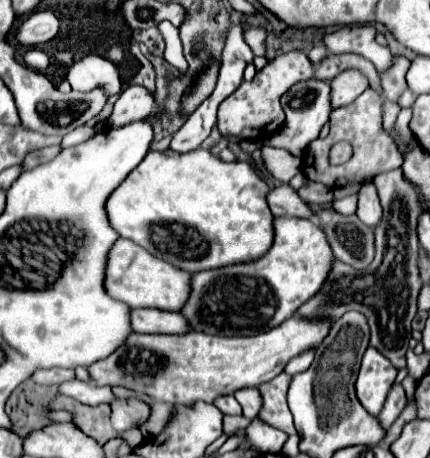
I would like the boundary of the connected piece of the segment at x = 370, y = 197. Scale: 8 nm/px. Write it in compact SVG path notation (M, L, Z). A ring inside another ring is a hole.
M366 182L360 190L358 190L358 214L360 220L370 226L376 228L378 222L382 220L382 206L380 206L380 198L376 192L376 186L372 182Z

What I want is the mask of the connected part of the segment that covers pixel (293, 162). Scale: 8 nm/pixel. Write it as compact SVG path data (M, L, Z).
M262 146L262 160L266 170L284 184L288 184L300 172L302 166L302 160L296 160L296 156L272 146Z

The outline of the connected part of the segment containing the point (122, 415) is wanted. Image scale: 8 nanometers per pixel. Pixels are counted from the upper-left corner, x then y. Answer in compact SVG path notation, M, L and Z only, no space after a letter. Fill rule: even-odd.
M116 398L112 402L112 426L116 428L116 432L124 432L128 428L138 428L140 424L144 424L144 420L148 420L150 416L150 406L144 404L142 400L130 398L130 400L120 400Z

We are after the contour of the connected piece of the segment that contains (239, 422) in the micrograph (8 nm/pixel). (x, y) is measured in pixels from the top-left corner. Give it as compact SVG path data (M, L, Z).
M224 416L224 420L222 420L222 430L226 436L234 436L234 432L238 432L246 426L248 426L248 418L244 418L244 416Z

